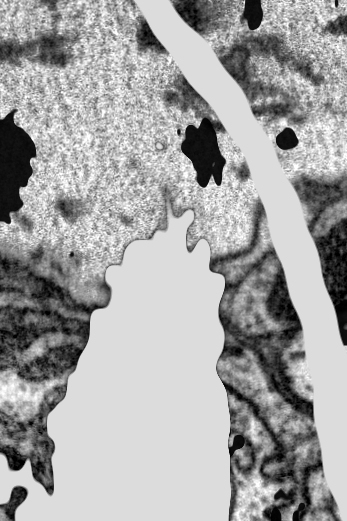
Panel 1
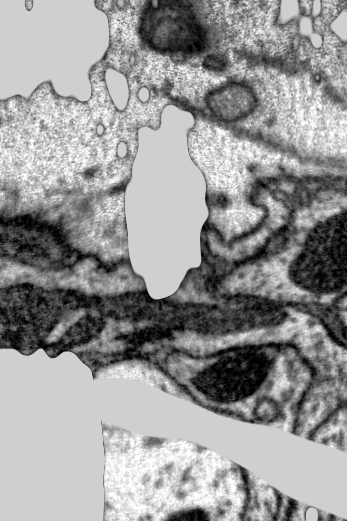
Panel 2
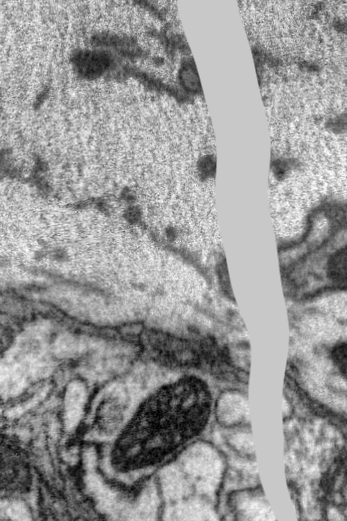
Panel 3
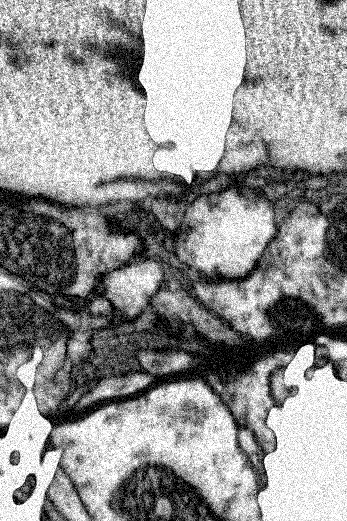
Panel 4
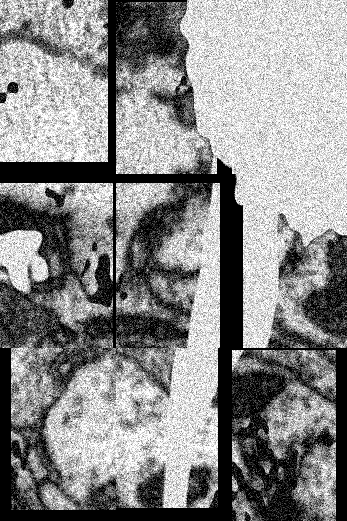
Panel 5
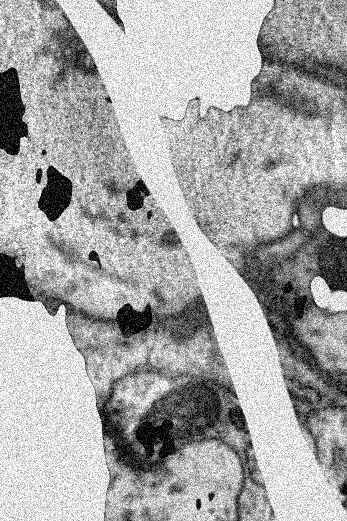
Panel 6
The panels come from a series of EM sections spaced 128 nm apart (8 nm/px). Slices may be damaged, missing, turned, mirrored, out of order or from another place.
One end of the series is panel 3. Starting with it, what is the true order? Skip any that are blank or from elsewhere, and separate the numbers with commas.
3, 6, 1, 2, 5, 4

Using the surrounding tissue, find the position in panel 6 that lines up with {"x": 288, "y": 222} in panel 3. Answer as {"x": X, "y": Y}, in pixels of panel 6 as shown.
{"x": 278, "y": 216}

